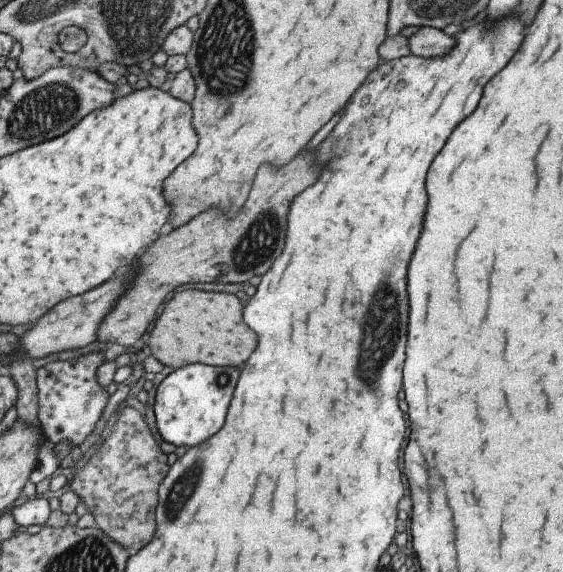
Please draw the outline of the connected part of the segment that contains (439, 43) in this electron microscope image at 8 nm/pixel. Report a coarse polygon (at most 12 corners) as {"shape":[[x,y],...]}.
{"shape":[[434,25],[408,38],[415,56],[434,58],[454,47],[454,38]]}

